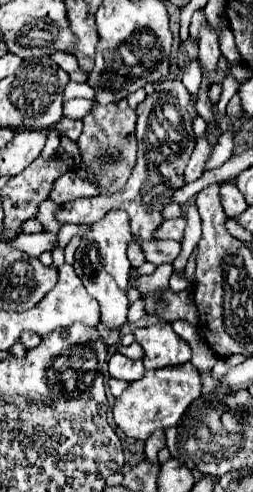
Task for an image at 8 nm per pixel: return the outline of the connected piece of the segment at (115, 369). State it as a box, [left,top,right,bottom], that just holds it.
[109,353,145,381]

